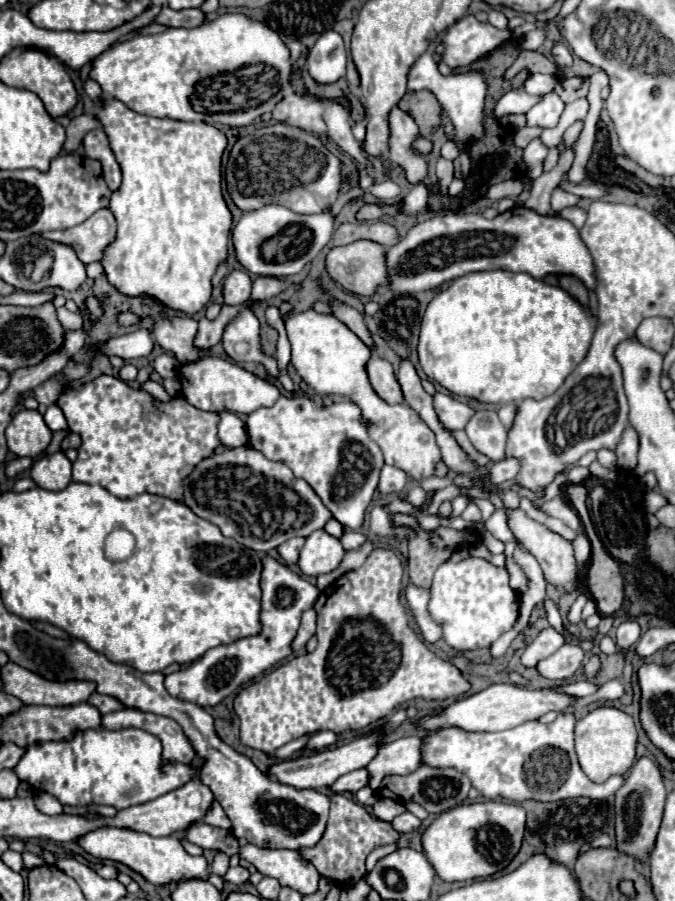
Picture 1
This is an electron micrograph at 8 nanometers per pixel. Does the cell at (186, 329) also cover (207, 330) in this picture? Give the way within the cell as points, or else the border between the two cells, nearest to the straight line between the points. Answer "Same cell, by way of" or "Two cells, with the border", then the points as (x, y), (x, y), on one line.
Two cells, with the border (198, 321), (198, 331), (196, 332), (196, 337), (194, 338), (193, 345), (196, 348), (198, 348), (198, 350), (207, 351)

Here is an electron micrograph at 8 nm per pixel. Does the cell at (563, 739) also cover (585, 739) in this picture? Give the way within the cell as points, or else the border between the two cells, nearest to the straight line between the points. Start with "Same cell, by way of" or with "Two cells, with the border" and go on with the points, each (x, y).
Two cells, with the border (578, 716), (575, 723), (575, 751), (580, 768), (582, 768), (584, 774), (592, 782), (597, 783), (605, 782), (610, 776), (620, 775), (625, 777)

